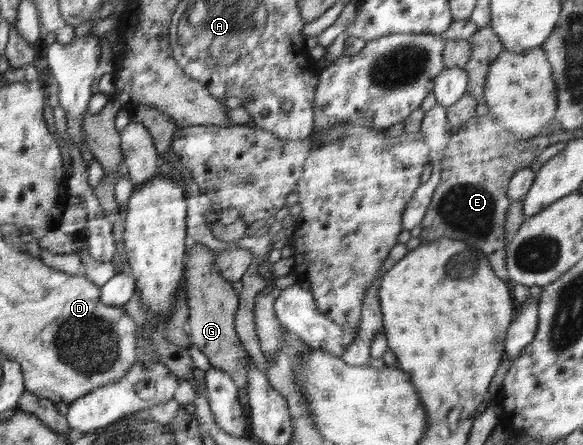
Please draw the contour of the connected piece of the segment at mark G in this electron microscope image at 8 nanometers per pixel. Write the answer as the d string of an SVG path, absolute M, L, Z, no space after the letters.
M202 243L189 245L190 254L185 258L186 269L186 297L188 297L188 307L190 315L188 316L187 326L189 339L192 346L196 346L206 357L208 357L211 367L225 372L237 385L237 389L246 388L247 374L245 371L248 362L252 362L250 354L242 345L234 329L234 317L238 309L238 285L223 278L222 271L216 266L216 256L214 251Z

